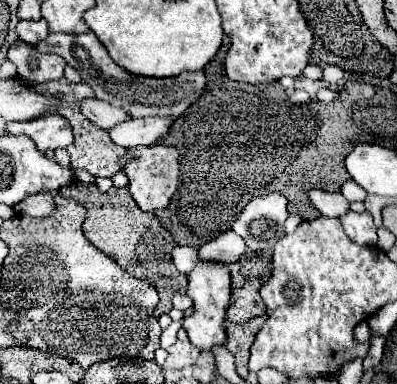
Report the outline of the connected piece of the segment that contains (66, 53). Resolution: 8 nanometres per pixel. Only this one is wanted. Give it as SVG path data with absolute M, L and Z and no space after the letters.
M49 32L45 40L37 44L39 52L51 52L65 58L69 66L79 70L83 82L87 82L99 100L105 100L117 108L123 108L131 114L131 118L145 118L145 116L181 116L203 92L205 88L205 74L203 72L185 72L177 78L145 78L133 76L123 68L113 64L111 56L105 52L105 46L97 40L93 32L83 34L65 34L65 32Z

